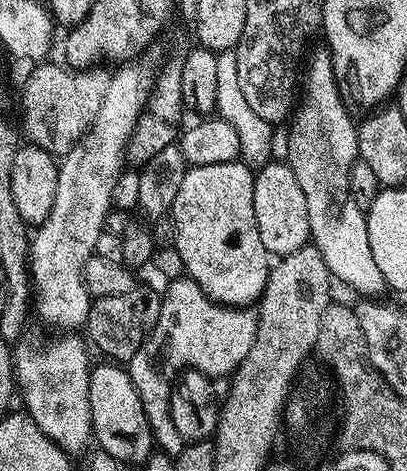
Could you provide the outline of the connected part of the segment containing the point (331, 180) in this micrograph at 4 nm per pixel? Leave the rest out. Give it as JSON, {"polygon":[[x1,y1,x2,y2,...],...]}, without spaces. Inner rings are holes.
{"polygon":[[320,47,313,53,309,61,309,70,304,70,305,94,300,94,299,104,291,117,287,138,289,141,289,158,287,164,295,171,295,179,299,179,299,188,307,199,307,219,309,220,309,236,311,244,321,250,323,263,327,263,330,278,346,281,362,298,377,299,386,292,387,286,379,266,375,263,375,255,371,255,371,243,367,239,366,210,361,209,351,192,349,176,352,167,359,160,357,155,357,125,349,112,350,106,341,97,335,79,335,71,331,63,328,48]]}

